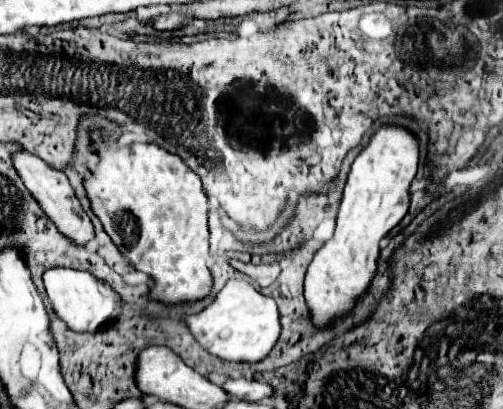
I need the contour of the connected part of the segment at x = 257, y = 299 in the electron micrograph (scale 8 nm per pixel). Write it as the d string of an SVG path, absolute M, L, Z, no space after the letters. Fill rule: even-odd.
M229 279L201 313L185 317L185 325L205 351L225 361L257 363L267 357L281 335L279 309L275 299L263 295L243 279Z

